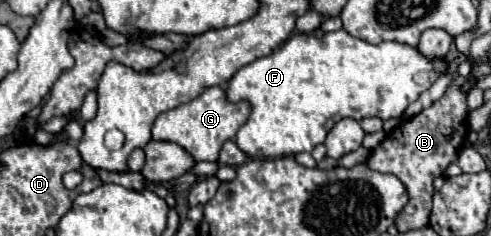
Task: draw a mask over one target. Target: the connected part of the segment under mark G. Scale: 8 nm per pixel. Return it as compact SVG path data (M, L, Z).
M214 85L214 87L206 87L196 99L160 113L152 127L152 139L174 141L182 145L186 151L190 151L196 161L218 161L218 153L224 141L234 139L238 129L246 123L248 115L250 115L248 101L232 103L226 97L226 89Z

